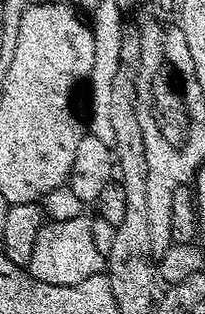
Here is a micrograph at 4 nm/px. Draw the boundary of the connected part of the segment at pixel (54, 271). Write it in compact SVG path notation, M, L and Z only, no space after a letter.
M80 215L66 222L46 222L36 236L32 256L26 265L34 279L46 284L71 286L88 279L90 276L101 274L106 268L106 256L98 248L92 232L92 224L85 215Z

